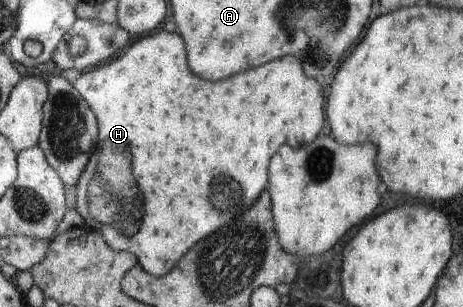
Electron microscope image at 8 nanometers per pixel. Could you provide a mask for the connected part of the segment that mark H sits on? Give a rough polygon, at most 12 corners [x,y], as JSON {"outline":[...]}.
{"outline":[[179,34],[73,84],[85,227],[172,271],[325,126],[297,56],[209,82]]}

